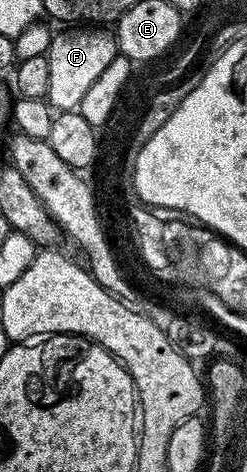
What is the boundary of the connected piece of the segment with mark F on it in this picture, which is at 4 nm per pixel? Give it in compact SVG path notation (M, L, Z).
M73 26L52 37L47 53L48 101L57 112L71 112L80 109L83 94L98 80L99 74L111 66L117 55L117 37L101 26Z

